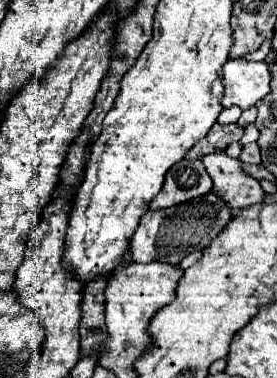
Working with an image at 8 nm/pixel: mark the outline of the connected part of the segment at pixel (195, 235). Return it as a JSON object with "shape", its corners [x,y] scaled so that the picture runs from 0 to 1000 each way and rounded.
{"shape":[[[776,505],[711,521],[704,532],[675,532],[661,542],[531,558],[509,574],[502,606],[480,622],[473,638],[473,675],[502,696],[538,690],[596,690],[596,696],[653,696],[661,680],[675,680],[690,664],[733,664],[791,616],[819,601],[819,590],[841,579],[834,548],[805,532],[805,521],[783,521]]]}

